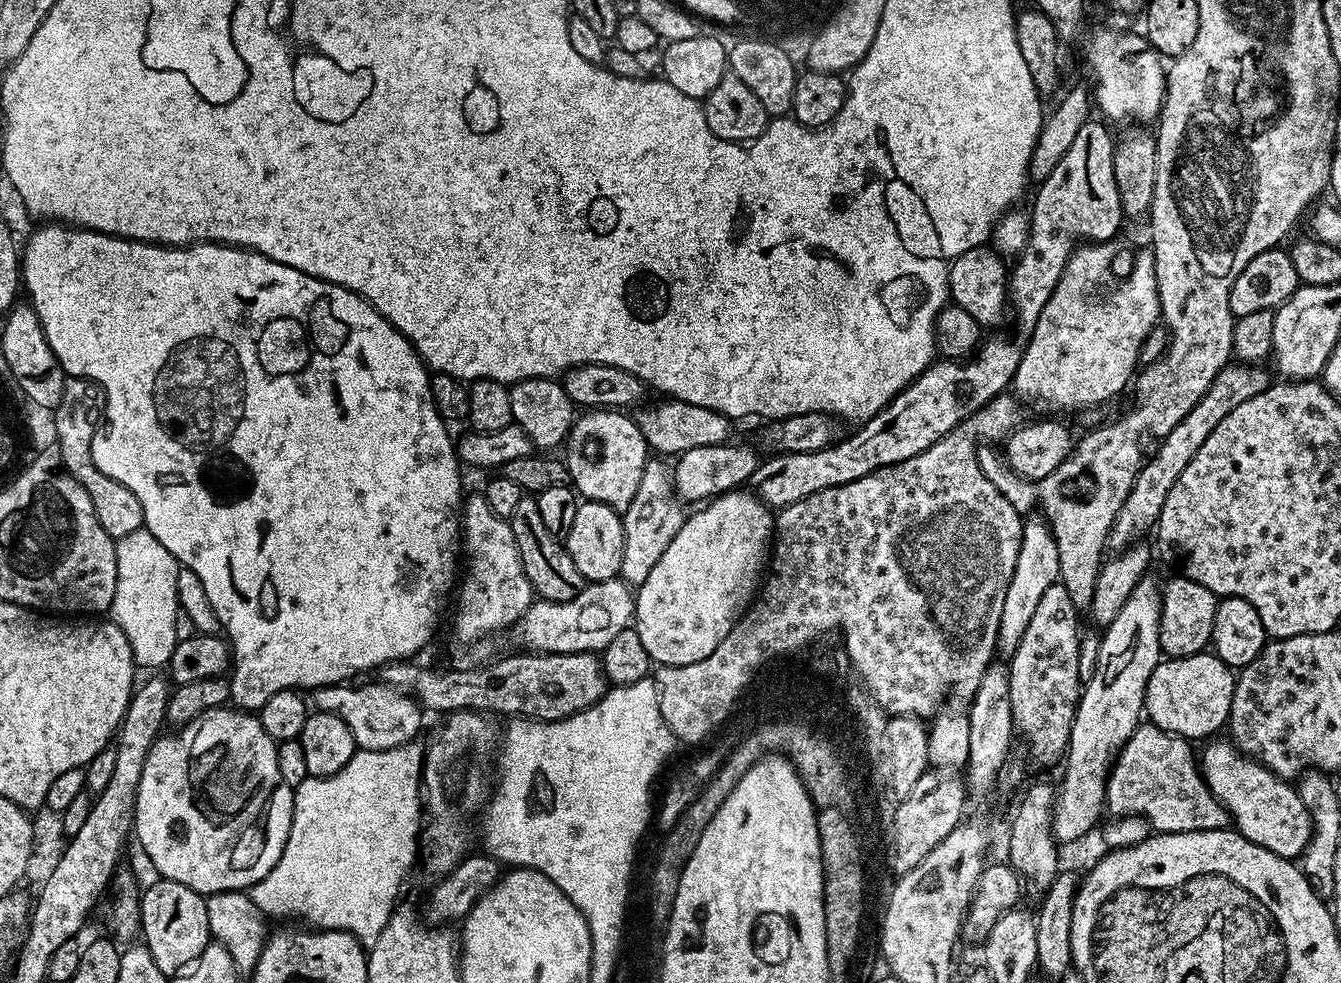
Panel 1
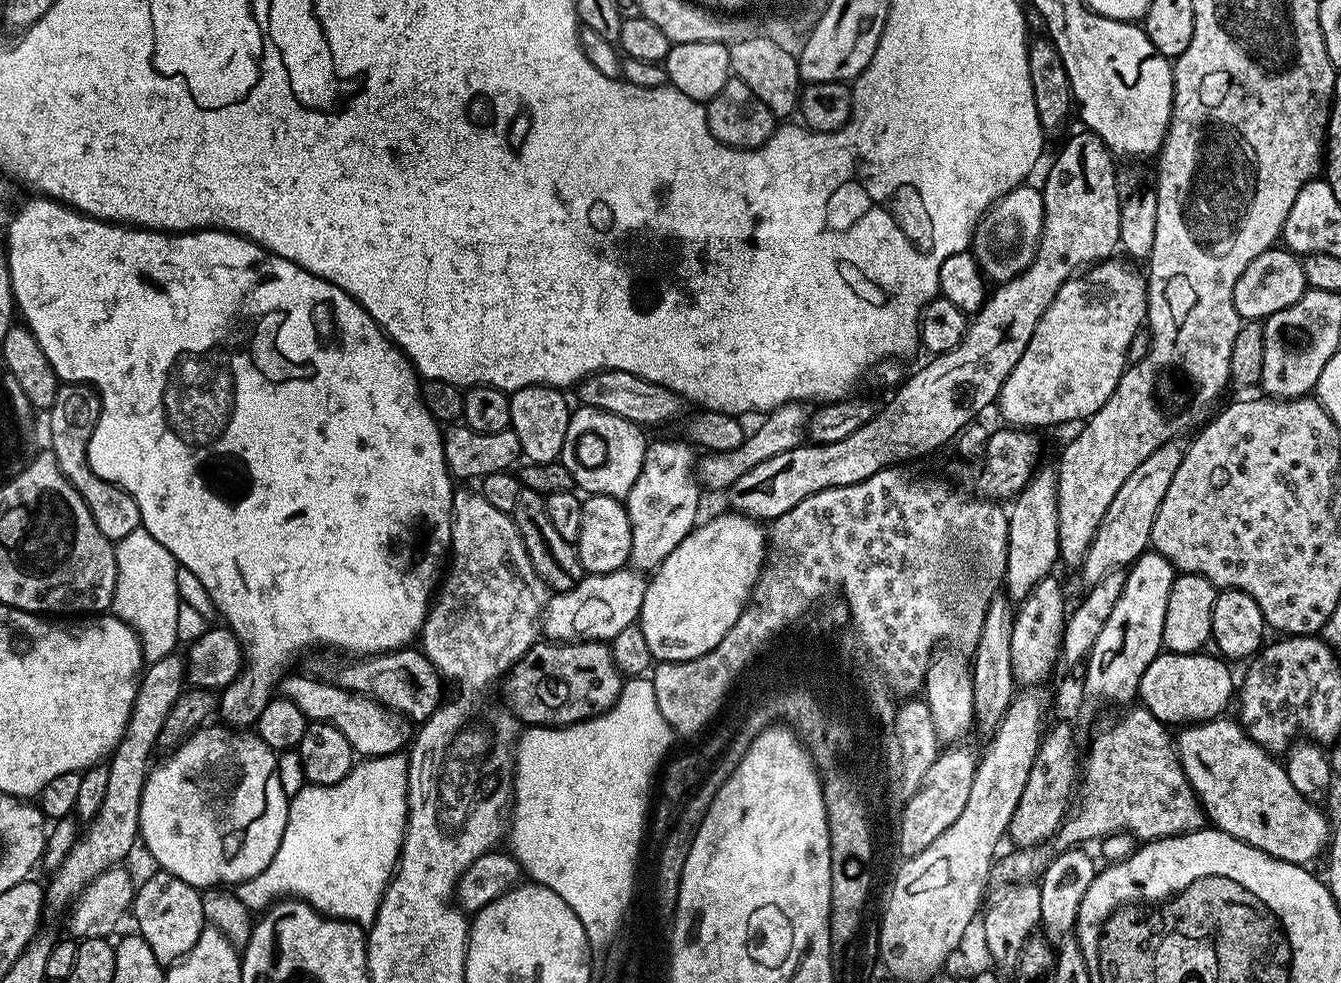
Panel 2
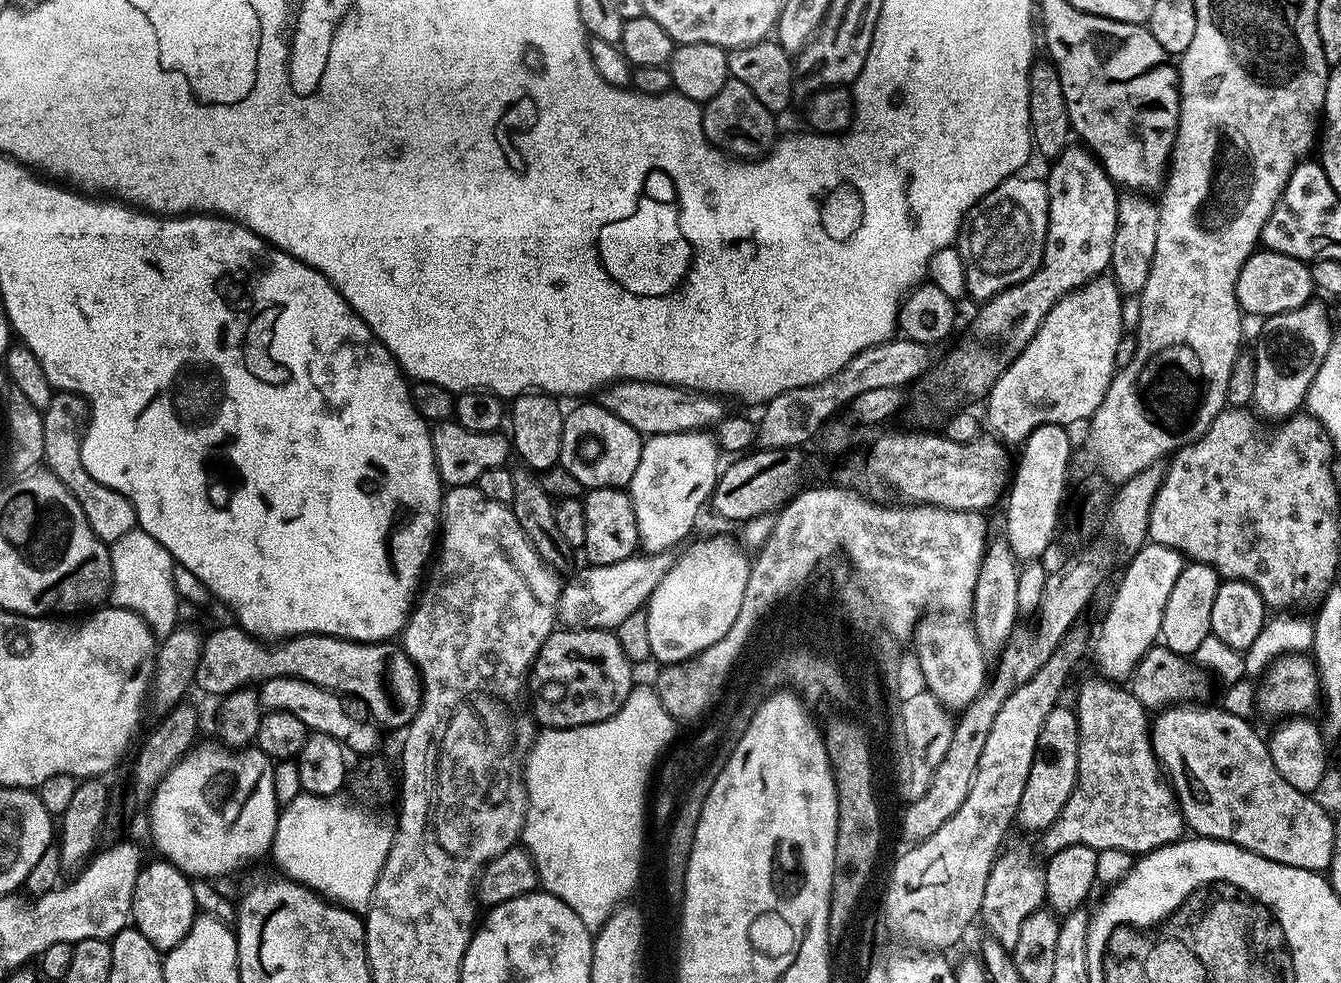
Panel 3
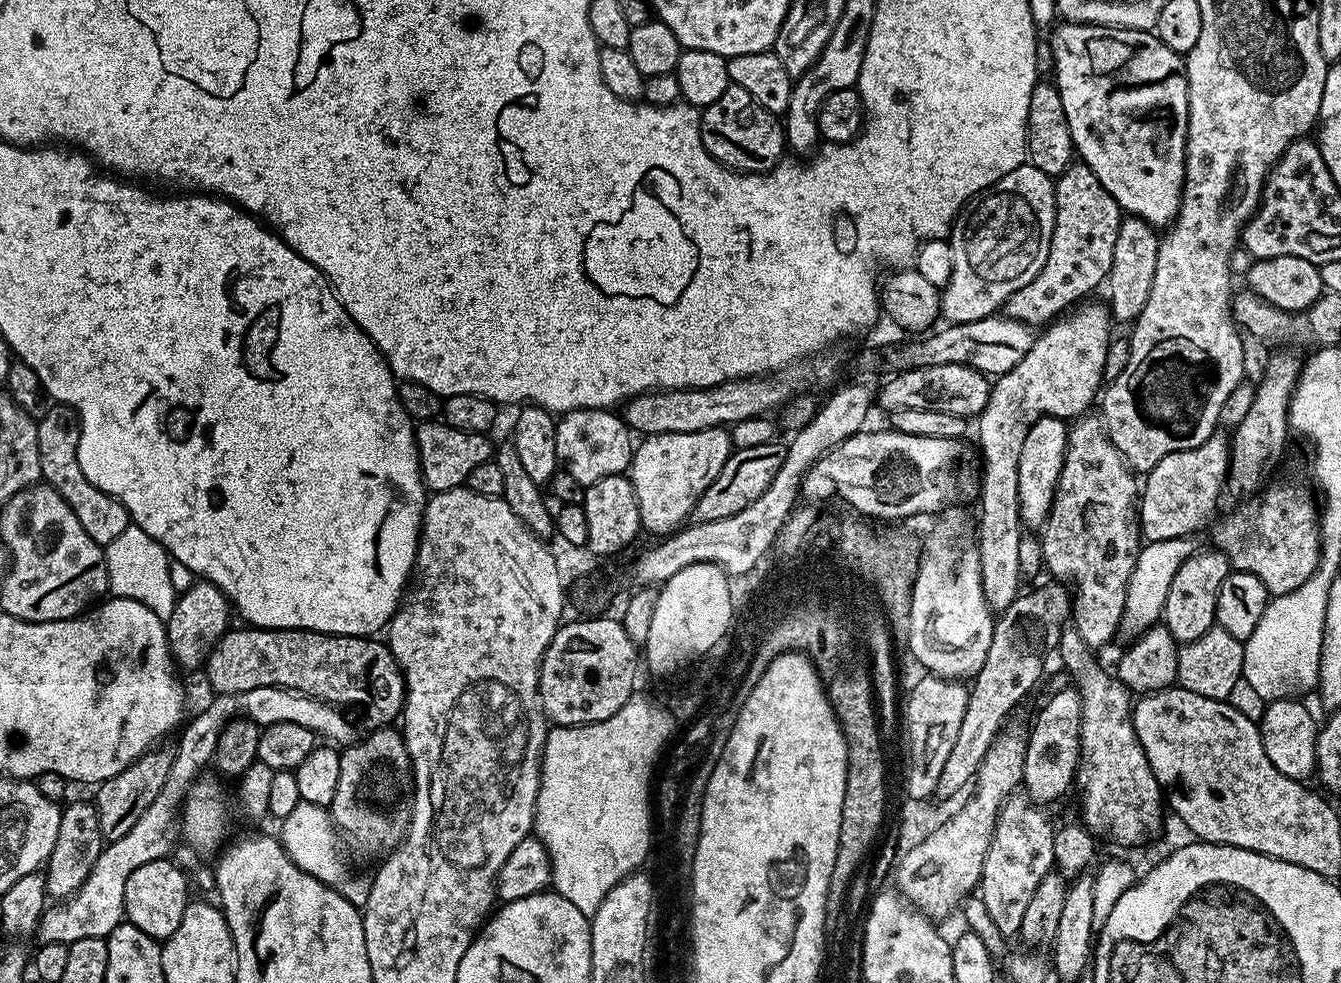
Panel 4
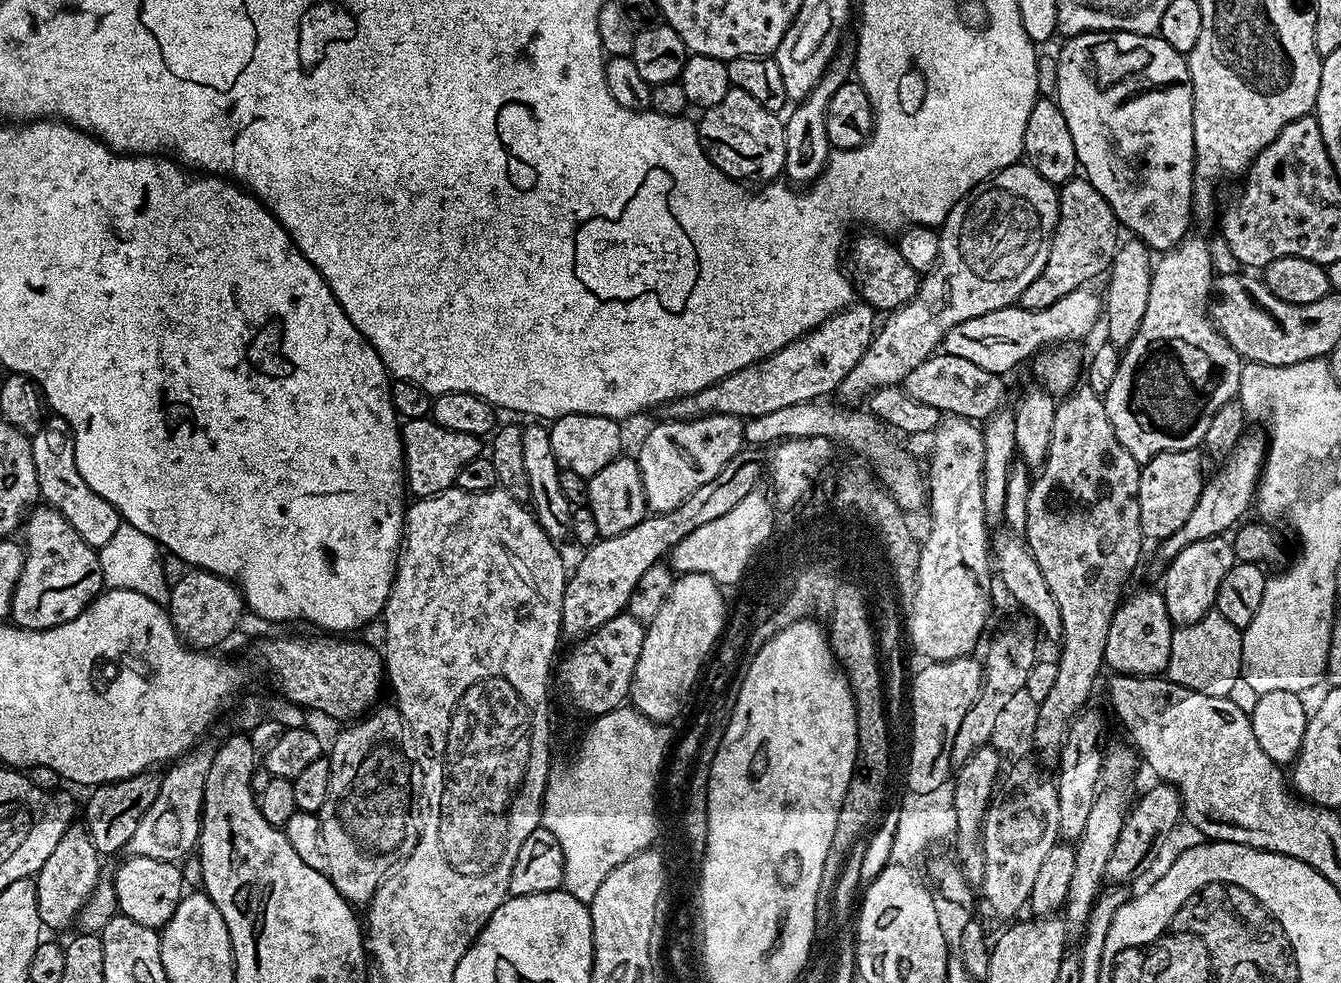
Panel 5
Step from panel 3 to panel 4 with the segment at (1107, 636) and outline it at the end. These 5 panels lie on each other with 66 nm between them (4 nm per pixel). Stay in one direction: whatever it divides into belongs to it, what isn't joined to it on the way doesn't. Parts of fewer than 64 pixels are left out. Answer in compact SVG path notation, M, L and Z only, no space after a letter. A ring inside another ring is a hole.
M1183 536L1169 540L1149 540L1141 547L1134 562L1134 570L1130 574L1124 613L1120 618L1120 628L1128 631L1129 637L1139 636L1163 617L1170 582L1174 582L1174 574L1178 572L1178 566L1182 566L1182 562L1186 562L1186 558L1192 555L1194 551L1192 542L1189 537Z

